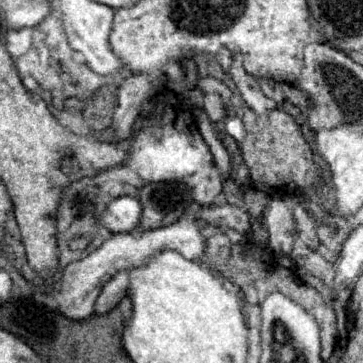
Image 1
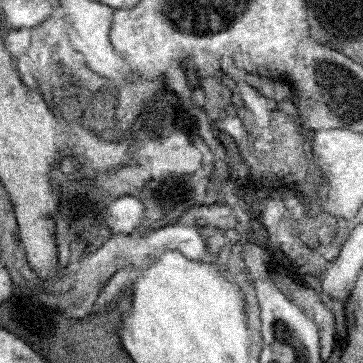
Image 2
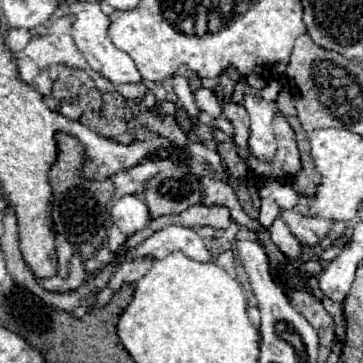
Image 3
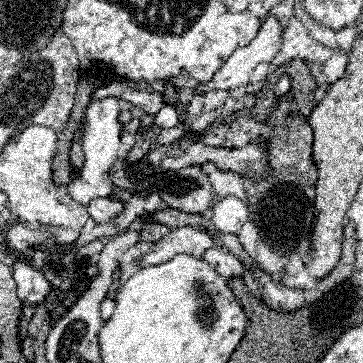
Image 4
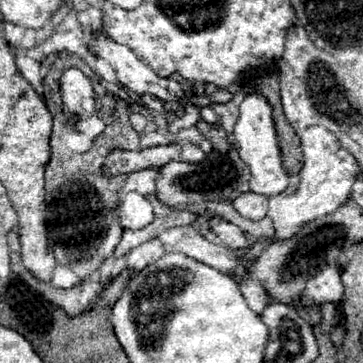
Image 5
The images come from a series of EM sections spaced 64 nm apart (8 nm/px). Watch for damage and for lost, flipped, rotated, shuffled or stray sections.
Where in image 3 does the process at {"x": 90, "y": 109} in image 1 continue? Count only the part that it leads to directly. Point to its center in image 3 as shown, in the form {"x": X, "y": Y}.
{"x": 109, "y": 122}

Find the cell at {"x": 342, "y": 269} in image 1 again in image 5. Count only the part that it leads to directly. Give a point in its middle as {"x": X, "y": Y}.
{"x": 329, "y": 286}

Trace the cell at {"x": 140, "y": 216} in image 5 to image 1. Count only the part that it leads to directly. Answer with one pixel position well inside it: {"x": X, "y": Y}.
{"x": 122, "y": 216}

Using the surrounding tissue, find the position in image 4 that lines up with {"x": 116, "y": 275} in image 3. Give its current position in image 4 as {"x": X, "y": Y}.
{"x": 246, "y": 275}

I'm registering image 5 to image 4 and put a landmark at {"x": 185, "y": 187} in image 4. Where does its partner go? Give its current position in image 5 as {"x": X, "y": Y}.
{"x": 177, "y": 185}

